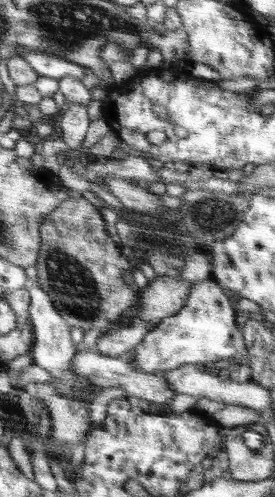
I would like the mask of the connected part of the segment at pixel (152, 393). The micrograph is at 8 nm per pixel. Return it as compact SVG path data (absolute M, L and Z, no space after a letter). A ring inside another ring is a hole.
M81 346L73 356L73 373L77 375L77 379L83 378L88 380L91 385L97 388L123 388L127 392L127 397L136 396L148 400L149 403L162 406L163 404L170 404L175 397L175 391L169 387L167 379L165 379L165 371L159 371L157 373L147 373L129 365L127 359L119 356L103 356L99 354L94 347L87 348Z

